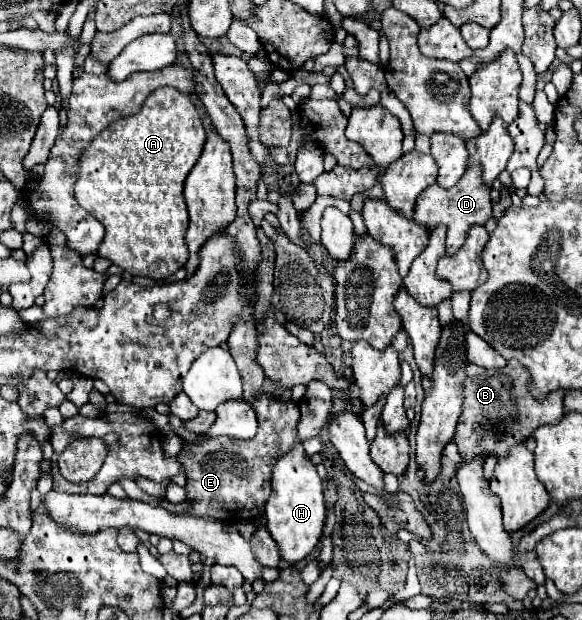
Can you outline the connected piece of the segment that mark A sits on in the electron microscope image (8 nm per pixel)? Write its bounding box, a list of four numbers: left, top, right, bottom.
[75,86,207,280]

